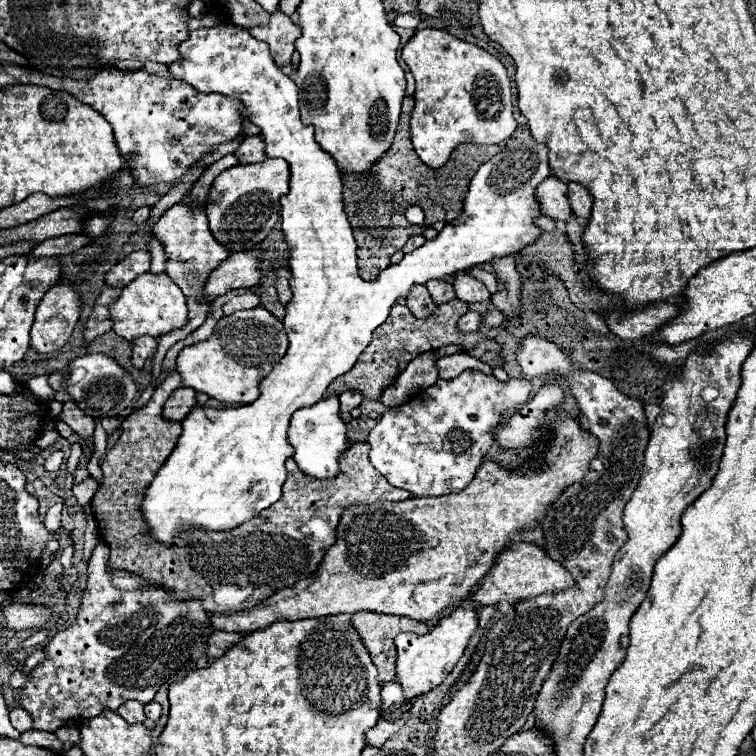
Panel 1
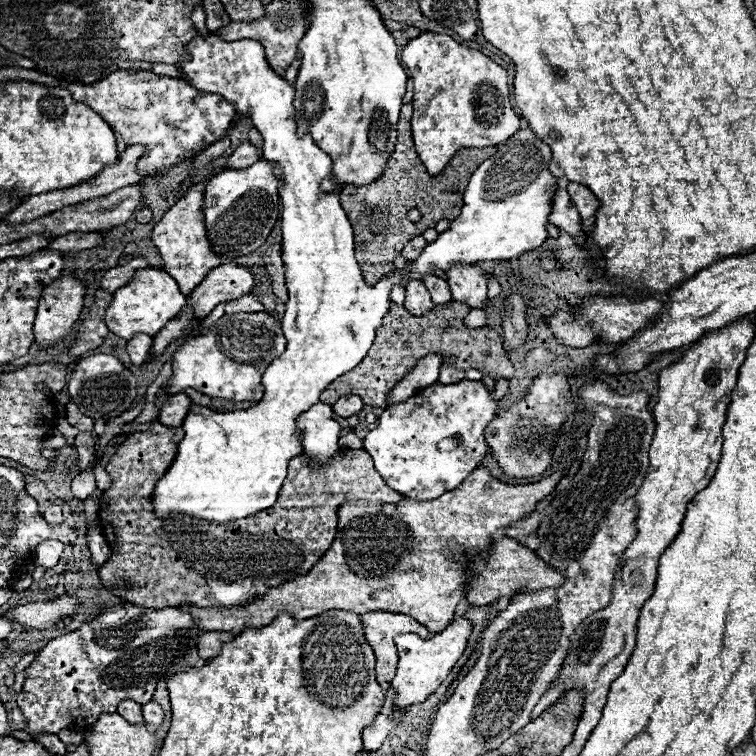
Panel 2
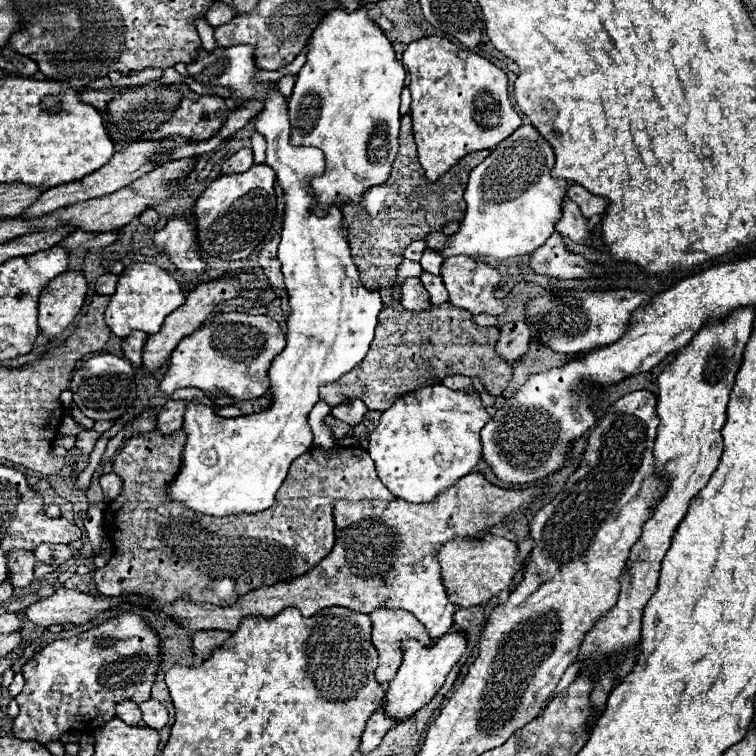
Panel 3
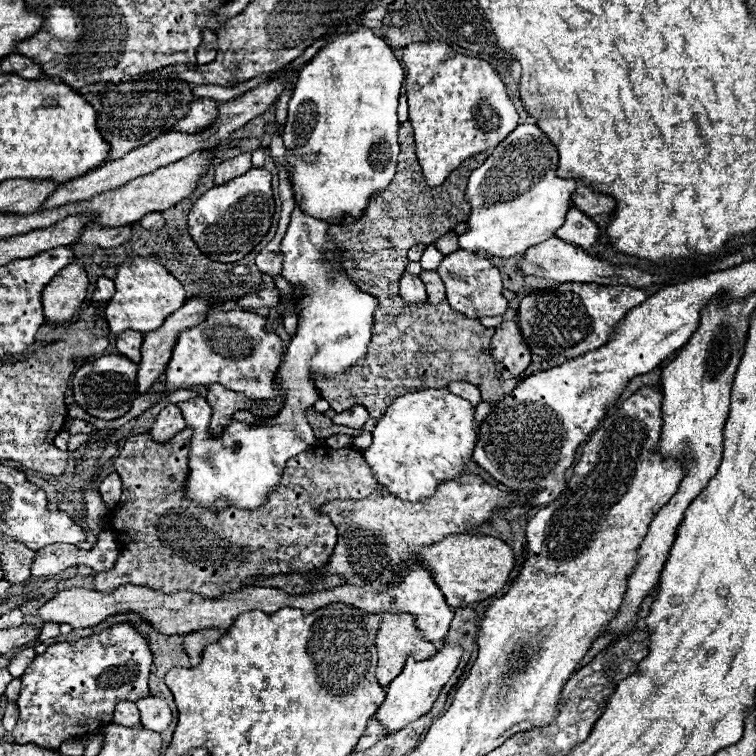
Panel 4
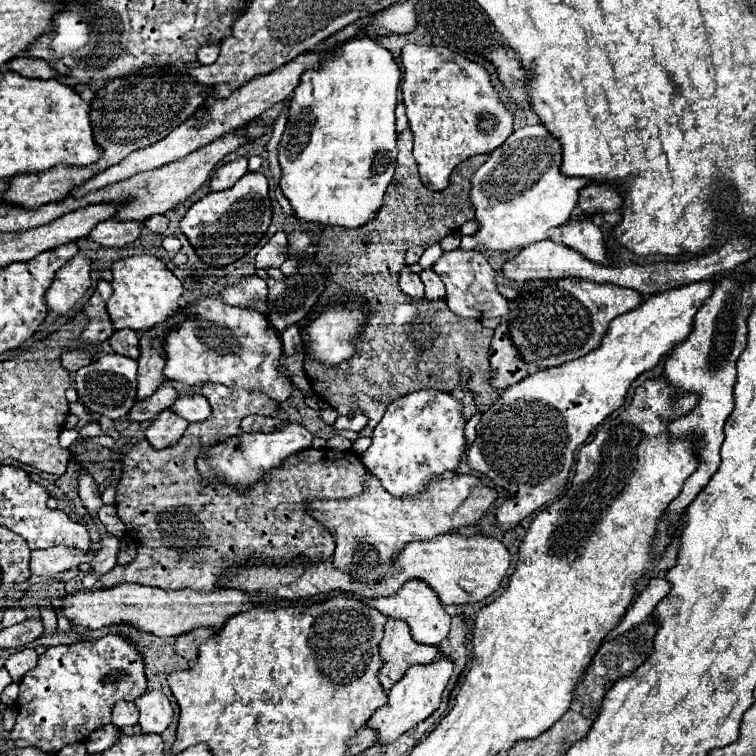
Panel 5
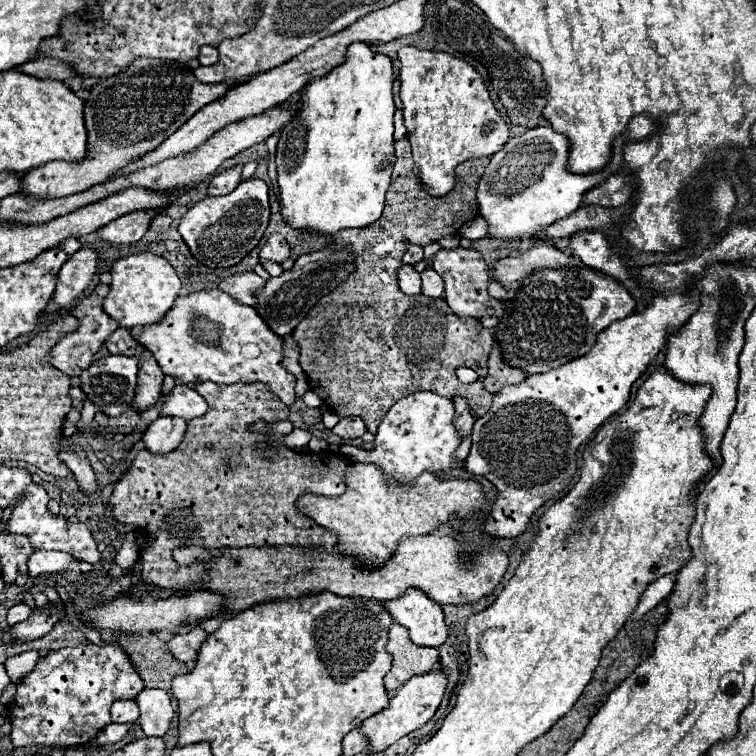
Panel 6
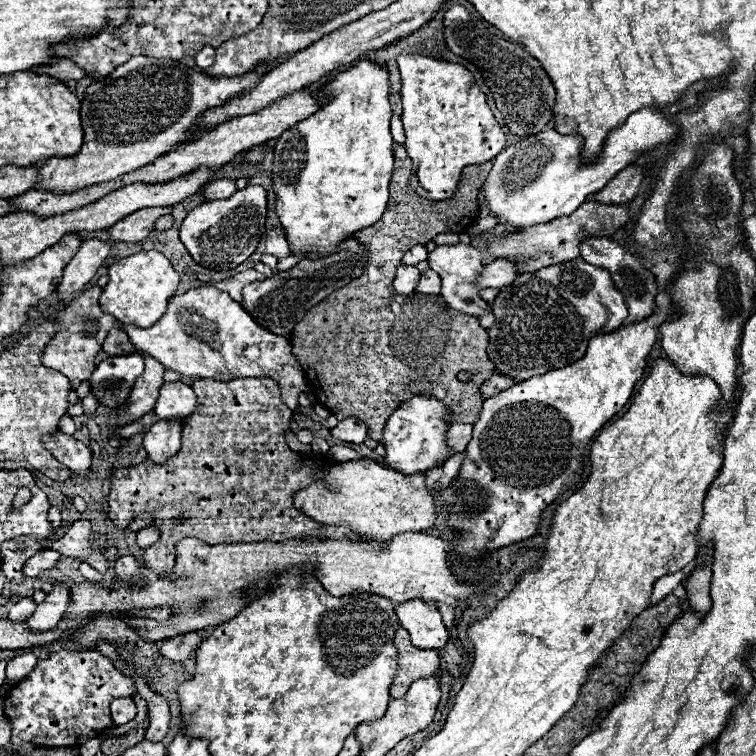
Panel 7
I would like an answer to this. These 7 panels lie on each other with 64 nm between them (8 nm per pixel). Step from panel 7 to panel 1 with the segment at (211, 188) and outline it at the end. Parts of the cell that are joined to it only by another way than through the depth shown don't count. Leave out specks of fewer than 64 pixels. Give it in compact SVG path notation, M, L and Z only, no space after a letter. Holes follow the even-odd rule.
M246 136L240 148L236 150L238 164L252 164L252 160L264 160L264 138L262 136Z

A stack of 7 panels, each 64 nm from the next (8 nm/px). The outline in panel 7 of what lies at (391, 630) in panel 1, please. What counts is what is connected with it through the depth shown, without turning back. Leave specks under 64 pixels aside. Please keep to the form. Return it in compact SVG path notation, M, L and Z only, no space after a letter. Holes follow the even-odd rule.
M404 628L394 632L394 648L398 650L398 672L392 678L390 696L398 698L408 692L408 684L420 676L432 676L440 670L438 650L420 650L410 642L410 636Z

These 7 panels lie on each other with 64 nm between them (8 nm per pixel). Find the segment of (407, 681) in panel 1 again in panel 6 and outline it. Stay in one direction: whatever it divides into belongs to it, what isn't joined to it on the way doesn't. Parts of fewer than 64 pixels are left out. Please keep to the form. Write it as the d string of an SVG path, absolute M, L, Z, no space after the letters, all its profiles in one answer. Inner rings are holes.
M444 668L430 670L426 674L416 674L408 682L404 682L394 692L394 696L390 698L388 708L384 708L382 712L374 714L372 718L364 720L364 724L360 724L360 730L370 740L370 752L382 752L384 748L388 748L390 744L394 744L402 736L414 732L416 728L422 728L434 716L436 708L440 706L440 700L444 696L446 684L448 684L448 674L446 674Z

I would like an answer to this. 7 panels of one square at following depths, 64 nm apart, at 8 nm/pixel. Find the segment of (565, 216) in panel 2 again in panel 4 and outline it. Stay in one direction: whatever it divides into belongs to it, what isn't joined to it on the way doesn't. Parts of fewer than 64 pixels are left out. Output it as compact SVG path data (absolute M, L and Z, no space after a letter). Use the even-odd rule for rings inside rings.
M570 206L568 218L564 226L556 230L556 236L560 236L562 240L568 240L574 246L584 248L586 252L592 252L592 244L598 240L598 228L584 212Z

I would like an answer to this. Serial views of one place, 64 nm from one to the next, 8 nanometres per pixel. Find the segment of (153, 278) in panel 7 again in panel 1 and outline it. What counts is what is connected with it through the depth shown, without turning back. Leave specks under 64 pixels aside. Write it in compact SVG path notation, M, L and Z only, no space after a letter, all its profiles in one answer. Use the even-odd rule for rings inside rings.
M142 274L128 286L124 286L120 298L110 306L110 316L114 320L114 332L126 340L136 340L140 336L162 336L172 330L184 328L188 324L188 306L180 288L166 274Z

